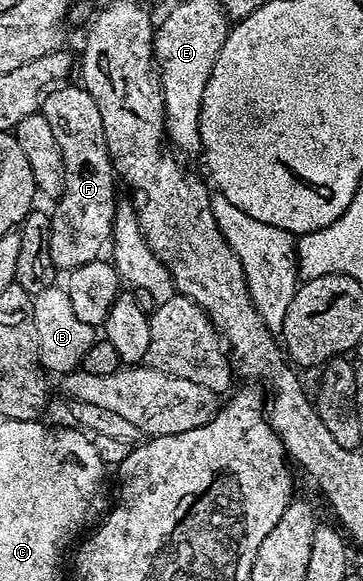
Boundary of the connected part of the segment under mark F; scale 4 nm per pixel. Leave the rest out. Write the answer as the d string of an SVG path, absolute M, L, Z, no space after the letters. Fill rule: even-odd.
M65 83L50 91L42 106L46 123L50 123L50 131L54 131L54 136L58 138L58 147L62 147L62 163L66 167L64 191L55 202L56 210L50 213L50 255L60 271L71 271L91 261L101 260L103 253L100 252L103 249L105 252L112 240L112 225L116 222L118 204L118 178L106 147L98 103L94 103L83 84L72 84Z

